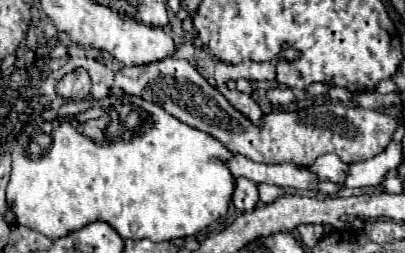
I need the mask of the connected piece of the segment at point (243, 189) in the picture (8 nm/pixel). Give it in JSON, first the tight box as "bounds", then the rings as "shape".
{"bounds":[231,177,259,211],"shape":[[[235,177],[235,191],[231,201],[239,211],[253,211],[259,201],[257,185],[245,177]]]}

